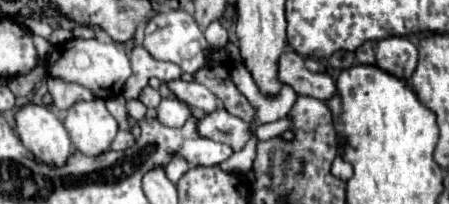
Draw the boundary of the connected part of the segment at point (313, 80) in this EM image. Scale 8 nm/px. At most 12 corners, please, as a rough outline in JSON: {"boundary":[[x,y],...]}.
{"boundary":[[296,52],[282,54],[278,76],[302,96],[336,92],[324,72],[310,72]]}

